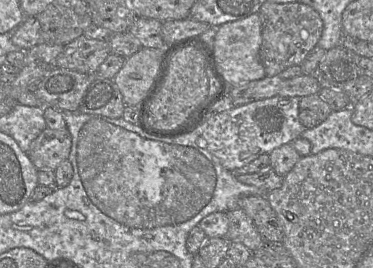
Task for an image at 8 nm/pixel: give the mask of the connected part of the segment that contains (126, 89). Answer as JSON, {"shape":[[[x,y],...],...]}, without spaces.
{"shape":[[[141,47],[125,59],[113,81],[125,105],[136,106],[149,89],[159,66],[159,50]]]}

